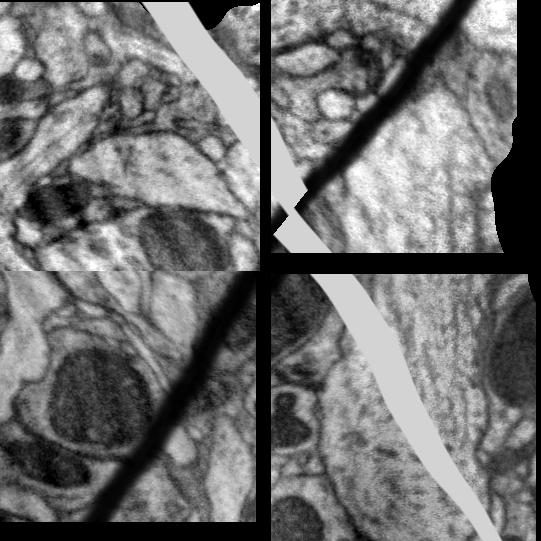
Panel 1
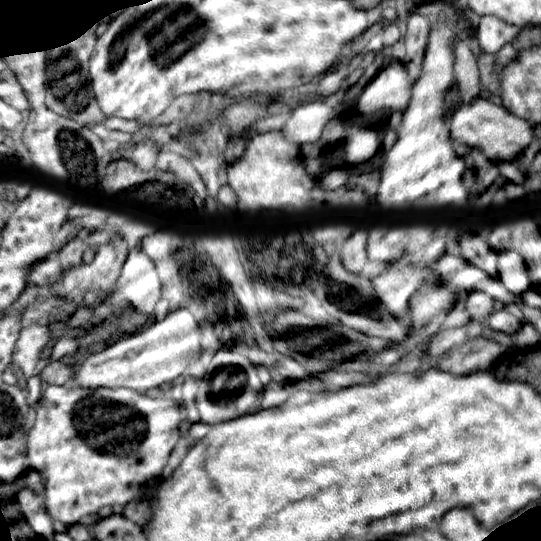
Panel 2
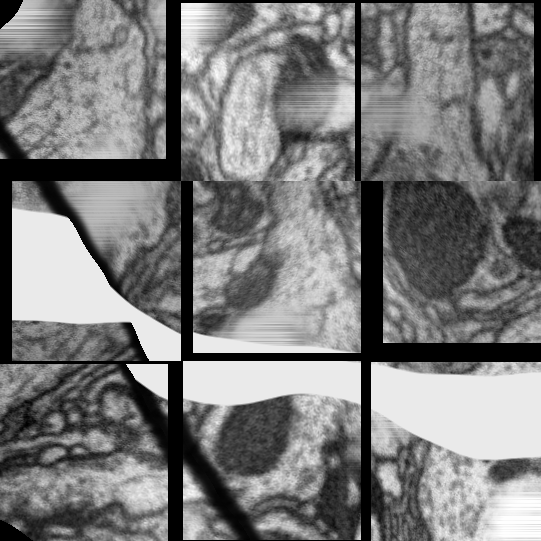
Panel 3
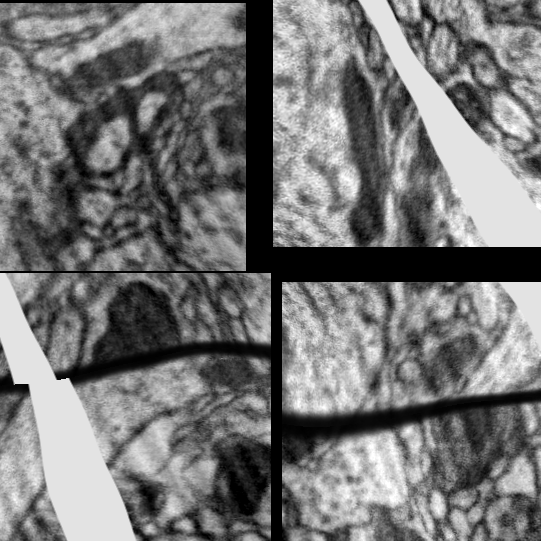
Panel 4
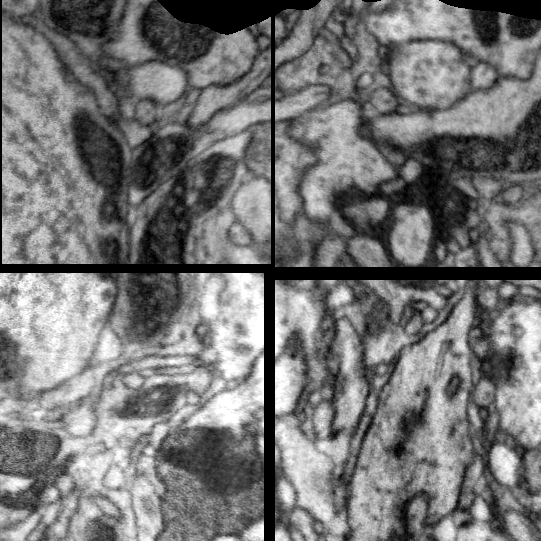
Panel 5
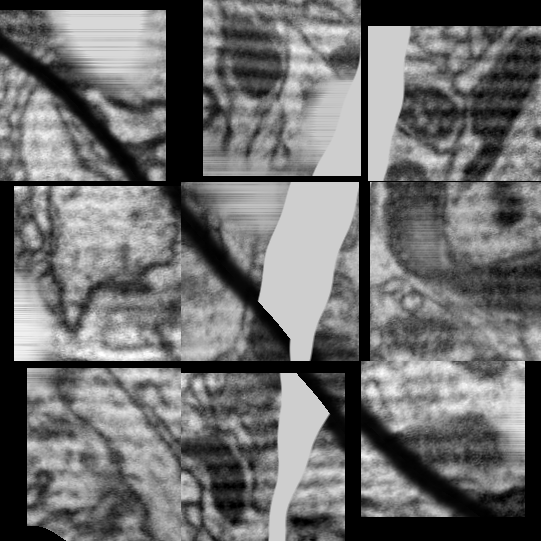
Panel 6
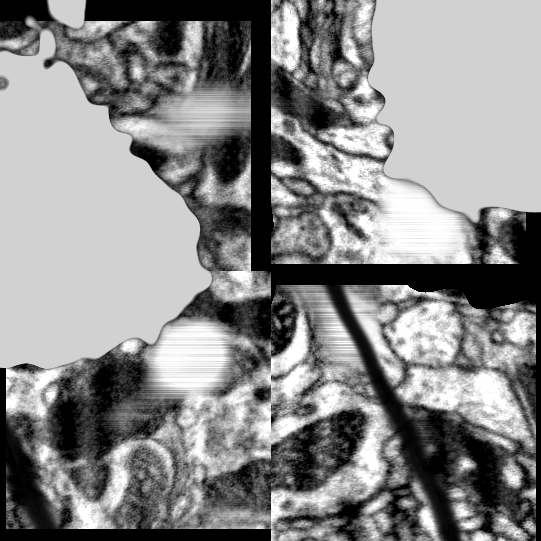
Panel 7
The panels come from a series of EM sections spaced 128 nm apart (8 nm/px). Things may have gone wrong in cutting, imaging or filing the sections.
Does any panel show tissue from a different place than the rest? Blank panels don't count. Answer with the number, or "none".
none

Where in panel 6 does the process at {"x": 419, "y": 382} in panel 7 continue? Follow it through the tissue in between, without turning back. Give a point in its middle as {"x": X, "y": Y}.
{"x": 152, "y": 60}

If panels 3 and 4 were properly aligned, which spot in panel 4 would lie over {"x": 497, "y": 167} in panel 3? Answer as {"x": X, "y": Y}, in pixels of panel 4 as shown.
{"x": 176, "y": 434}

